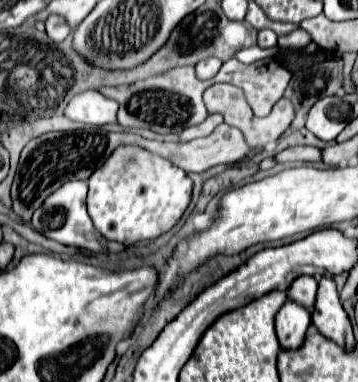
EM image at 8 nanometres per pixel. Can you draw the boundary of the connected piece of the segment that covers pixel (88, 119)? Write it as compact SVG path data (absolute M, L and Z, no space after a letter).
M82 92L80 96L74 96L66 108L66 116L70 120L94 126L116 124L116 112L116 100L110 100L100 92Z

